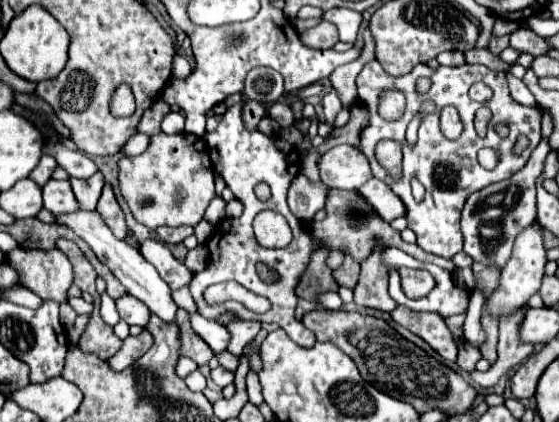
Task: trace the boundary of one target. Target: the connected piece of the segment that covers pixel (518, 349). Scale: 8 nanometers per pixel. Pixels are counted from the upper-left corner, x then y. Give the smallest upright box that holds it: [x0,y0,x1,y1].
[471,307,533,389]

